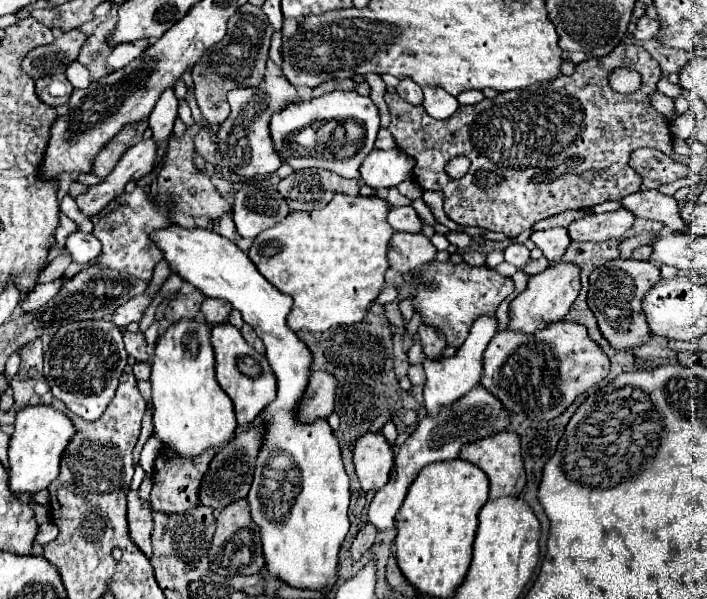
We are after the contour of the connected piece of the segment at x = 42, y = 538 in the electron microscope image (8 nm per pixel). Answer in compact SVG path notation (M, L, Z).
M42 522L38 526L38 534L36 534L34 542L36 544L48 544L48 542L52 542L56 538L56 534L58 534L58 526L54 522Z

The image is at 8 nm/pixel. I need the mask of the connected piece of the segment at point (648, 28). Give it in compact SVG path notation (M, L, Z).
M642 16L636 24L636 32L634 32L634 38L636 40L652 40L660 30L660 24L648 16Z

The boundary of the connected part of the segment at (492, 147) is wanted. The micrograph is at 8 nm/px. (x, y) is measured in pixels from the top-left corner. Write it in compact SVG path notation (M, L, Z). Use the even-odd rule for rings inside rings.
M618 44L608 56L604 56L604 58L592 58L592 60L588 60L588 62L584 62L584 64L578 64L572 76L558 76L556 80L540 82L540 84L536 84L536 86L532 86L532 88L526 88L526 90L502 92L502 94L498 94L494 100L484 98L480 104L474 104L474 106L460 106L460 108L448 118L448 122L446 122L446 120L432 120L432 118L424 112L422 106L412 106L412 104L408 104L408 102L404 102L398 94L386 94L384 100L386 100L386 104L388 104L388 108L390 108L390 118L392 118L388 130L392 132L392 136L394 136L394 140L396 140L396 146L398 146L400 150L404 150L408 156L414 158L414 162L416 162L416 166L414 166L414 180L420 184L420 188L422 188L422 190L442 190L442 192L444 192L444 212L446 212L446 216L448 216L452 222L456 222L456 224L460 224L460 226L478 226L478 228L484 228L484 230L504 232L506 236L516 238L520 232L530 230L538 220L550 218L550 216L560 214L560 212L564 212L564 210L572 210L572 208L574 208L574 210L592 208L592 206L602 204L602 202L606 202L606 200L622 200L624 196L638 192L640 186L642 186L642 178L628 166L628 158L630 158L630 154L632 154L636 148L642 148L642 146L656 148L656 150L668 154L672 160L678 160L678 162L682 160L682 156L678 156L678 154L672 150L672 136L670 136L670 128L668 128L670 122L668 122L662 114L658 114L656 108L650 104L650 94L654 94L656 82L660 80L660 76L662 76L662 74L660 74L660 66L656 64L656 60L652 60L652 56L650 56L644 48L640 48L640 46ZM614 68L630 68L630 70L636 70L636 72L642 76L640 88L638 88L634 94L628 94L628 96L614 92L614 90L610 88L610 84L608 84L608 76L612 74ZM456 156L466 156L466 158L470 158L472 164L470 164L470 170L466 172L464 178L460 178L460 180L450 180L450 178L446 176L446 172L444 172L444 166L446 166L448 160L452 160L452 158L456 158ZM588 170L594 170L594 172L596 172L596 176L592 176L592 180L584 180L584 178L582 178L582 174L588 172Z

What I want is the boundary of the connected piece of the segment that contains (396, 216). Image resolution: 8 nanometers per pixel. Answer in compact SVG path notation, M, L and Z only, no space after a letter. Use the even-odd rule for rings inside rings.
M400 206L400 208L392 208L388 212L388 224L396 230L396 232L412 232L418 234L422 224L420 218L416 214L416 210L412 206Z

